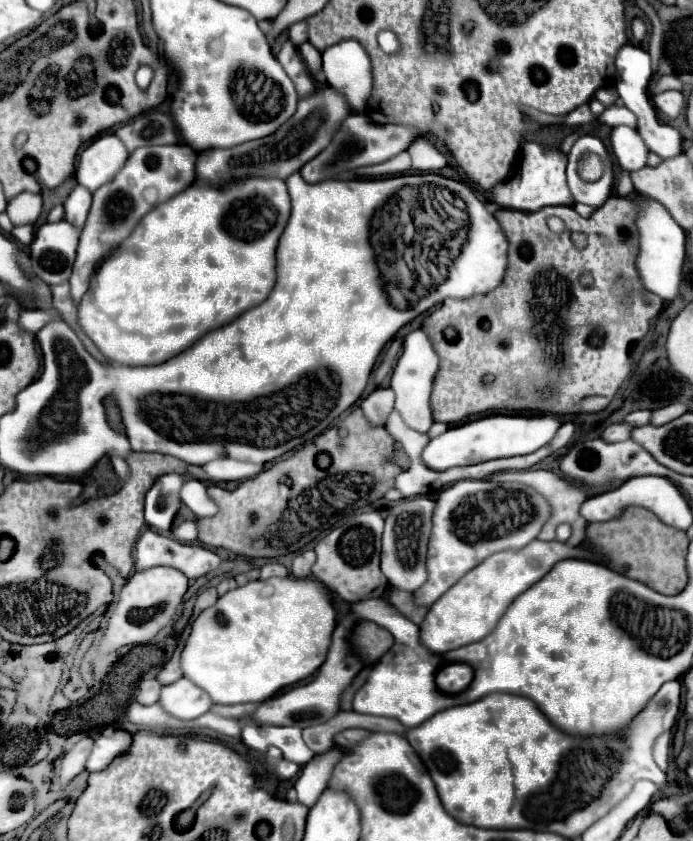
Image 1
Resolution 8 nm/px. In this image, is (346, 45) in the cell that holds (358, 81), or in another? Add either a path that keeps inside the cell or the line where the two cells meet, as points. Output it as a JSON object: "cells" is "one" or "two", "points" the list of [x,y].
{"cells":"one","points":[[352,63]]}

